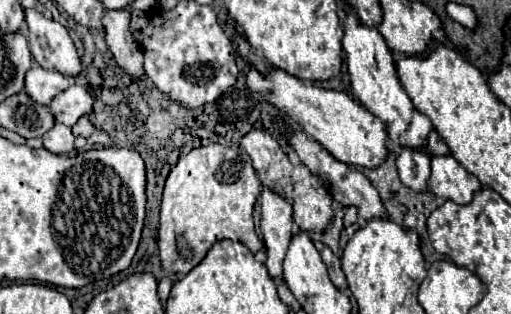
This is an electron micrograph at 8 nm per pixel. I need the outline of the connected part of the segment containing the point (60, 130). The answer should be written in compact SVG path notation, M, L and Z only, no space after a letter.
M55 123L55 127L51 131L47 131L47 135L43 135L43 147L55 155L73 155L75 147L73 147L73 133L69 127L63 127L61 123Z

